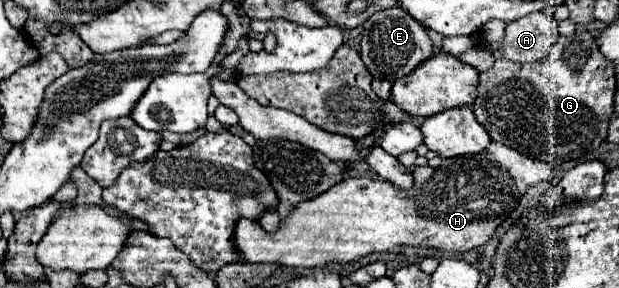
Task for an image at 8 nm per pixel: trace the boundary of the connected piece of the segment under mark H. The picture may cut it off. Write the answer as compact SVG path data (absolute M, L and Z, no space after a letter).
M491 142L485 152L473 156L445 158L441 166L415 166L413 188L399 190L393 184L373 178L345 178L321 196L301 202L275 234L267 234L255 220L239 220L235 244L245 262L281 262L293 268L323 268L327 264L349 264L377 252L393 252L397 246L427 246L443 252L467 252L485 244L497 226L517 208L529 186L541 184L551 176L543 160L533 160L509 146Z

